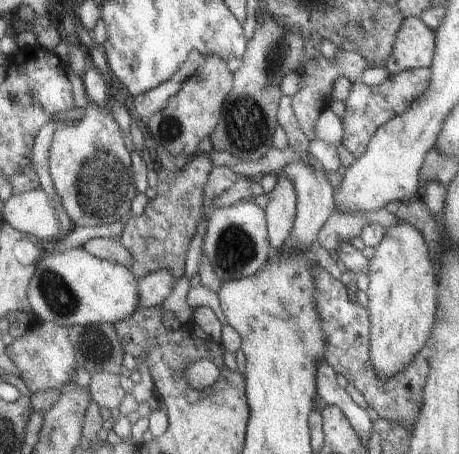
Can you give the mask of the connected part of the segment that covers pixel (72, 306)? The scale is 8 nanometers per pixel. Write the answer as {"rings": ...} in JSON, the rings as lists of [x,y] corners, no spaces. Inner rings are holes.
{"rings":[[[84,246],[58,253],[49,247],[30,285],[30,303],[37,317],[64,327],[118,323],[134,317],[142,307],[139,278],[133,267],[88,253]]]}

